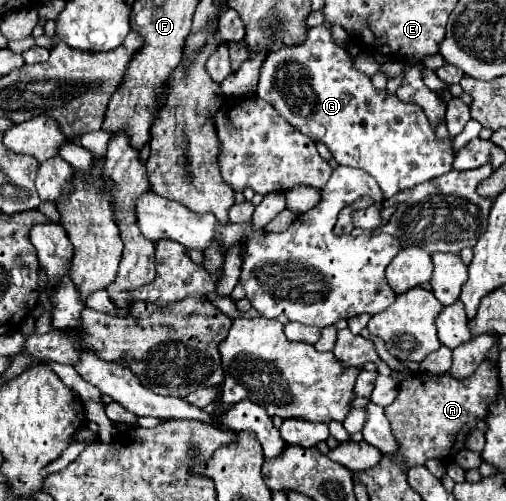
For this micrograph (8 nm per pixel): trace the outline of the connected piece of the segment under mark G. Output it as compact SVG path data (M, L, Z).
M328 26L310 28L306 42L300 46L286 46L278 52L268 54L260 70L256 94L272 104L298 132L326 144L338 164L360 168L374 176L384 198L392 198L402 190L414 188L452 170L456 156L456 150L452 148L454 138L446 136L440 140L418 104L408 104L398 100L396 94L376 90L370 76L354 68L354 58L348 54L348 50L334 42Z

